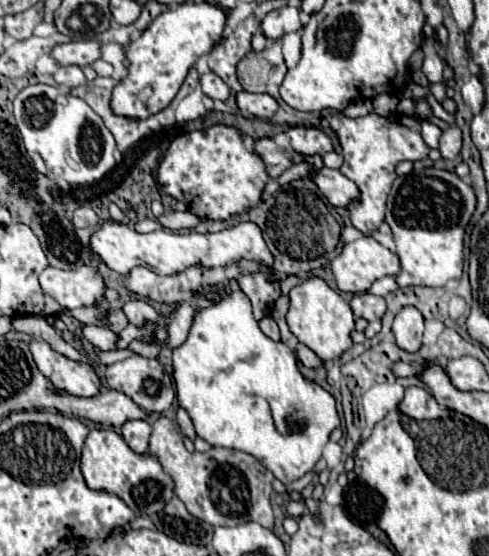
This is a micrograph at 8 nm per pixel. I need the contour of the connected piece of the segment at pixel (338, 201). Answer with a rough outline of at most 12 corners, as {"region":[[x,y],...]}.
{"region":[[322,167],[316,185],[334,207],[360,197],[356,183]]}

